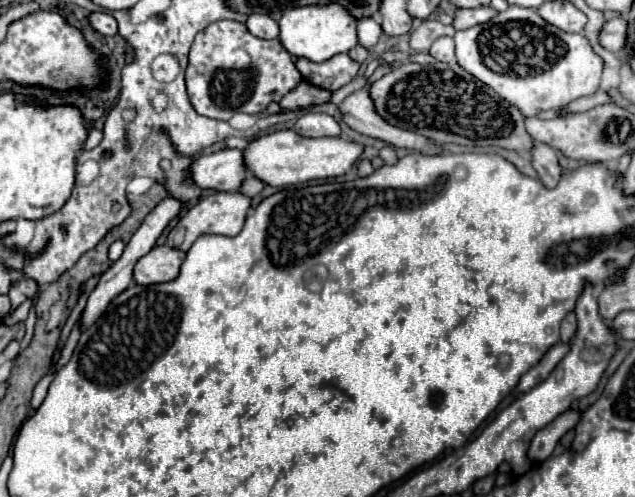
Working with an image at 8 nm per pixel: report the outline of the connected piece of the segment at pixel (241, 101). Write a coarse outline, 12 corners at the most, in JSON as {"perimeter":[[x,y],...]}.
{"perimeter":[[237,20],[201,30],[185,72],[195,112],[261,114],[299,82],[281,40]]}

